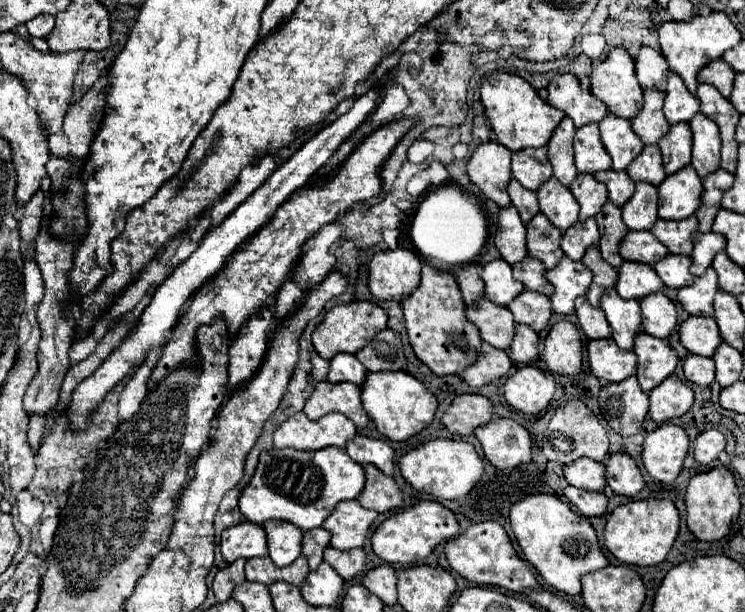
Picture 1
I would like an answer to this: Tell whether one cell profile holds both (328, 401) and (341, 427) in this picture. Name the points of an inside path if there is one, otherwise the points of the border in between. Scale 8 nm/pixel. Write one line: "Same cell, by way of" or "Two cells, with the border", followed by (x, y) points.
Two cells, with the border (302, 412), (305, 412), (305, 415), (313, 421), (323, 418), (330, 412), (343, 413), (358, 428)

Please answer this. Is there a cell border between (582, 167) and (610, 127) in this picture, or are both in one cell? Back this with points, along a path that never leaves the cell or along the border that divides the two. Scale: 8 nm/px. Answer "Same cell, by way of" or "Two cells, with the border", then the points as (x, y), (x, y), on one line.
Two cells, with the border (599, 124), (601, 141), (603, 142), (603, 145), (607, 148), (607, 153), (611, 156), (612, 168)

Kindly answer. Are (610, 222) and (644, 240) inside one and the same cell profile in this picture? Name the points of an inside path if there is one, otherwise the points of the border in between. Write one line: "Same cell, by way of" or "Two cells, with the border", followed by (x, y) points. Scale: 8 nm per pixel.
Two cells, with the border (624, 260), (622, 253), (620, 252), (620, 248), (623, 239), (627, 236), (627, 233), (630, 230)

